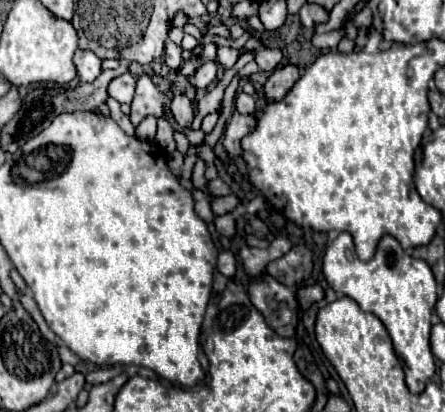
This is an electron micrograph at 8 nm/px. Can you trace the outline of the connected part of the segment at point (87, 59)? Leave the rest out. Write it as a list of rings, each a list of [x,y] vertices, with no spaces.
[[[77,50],[73,62],[81,82],[93,82],[101,74],[101,60],[89,50]]]

